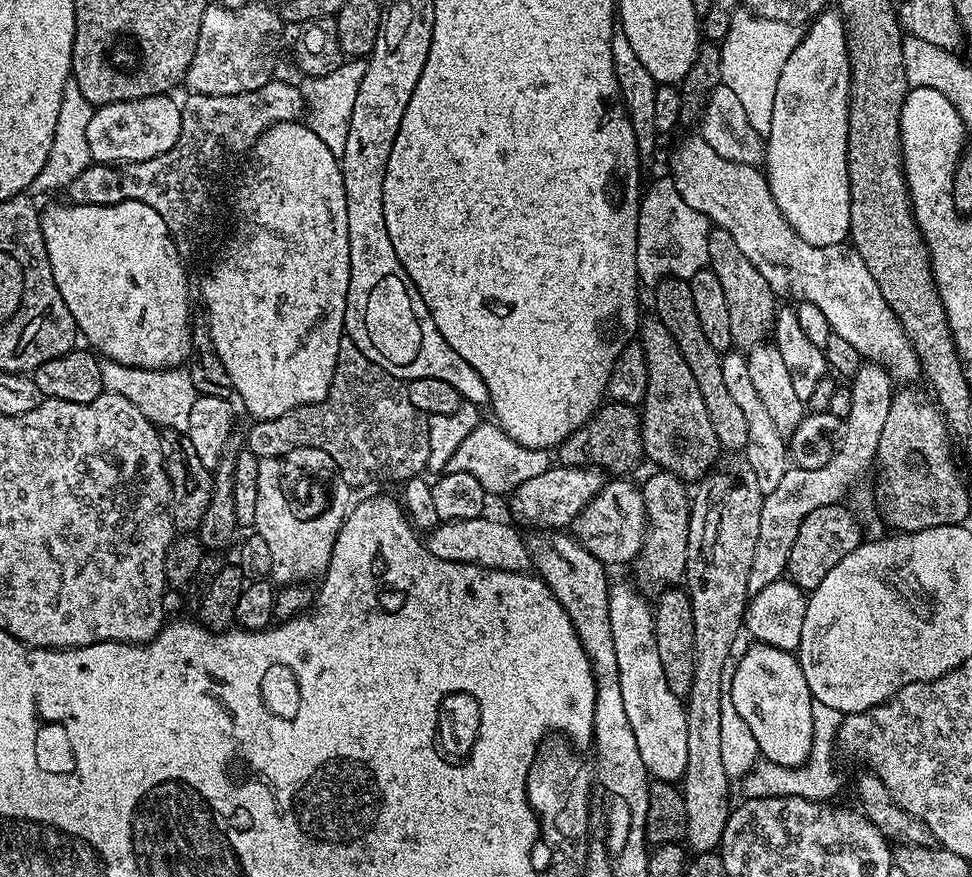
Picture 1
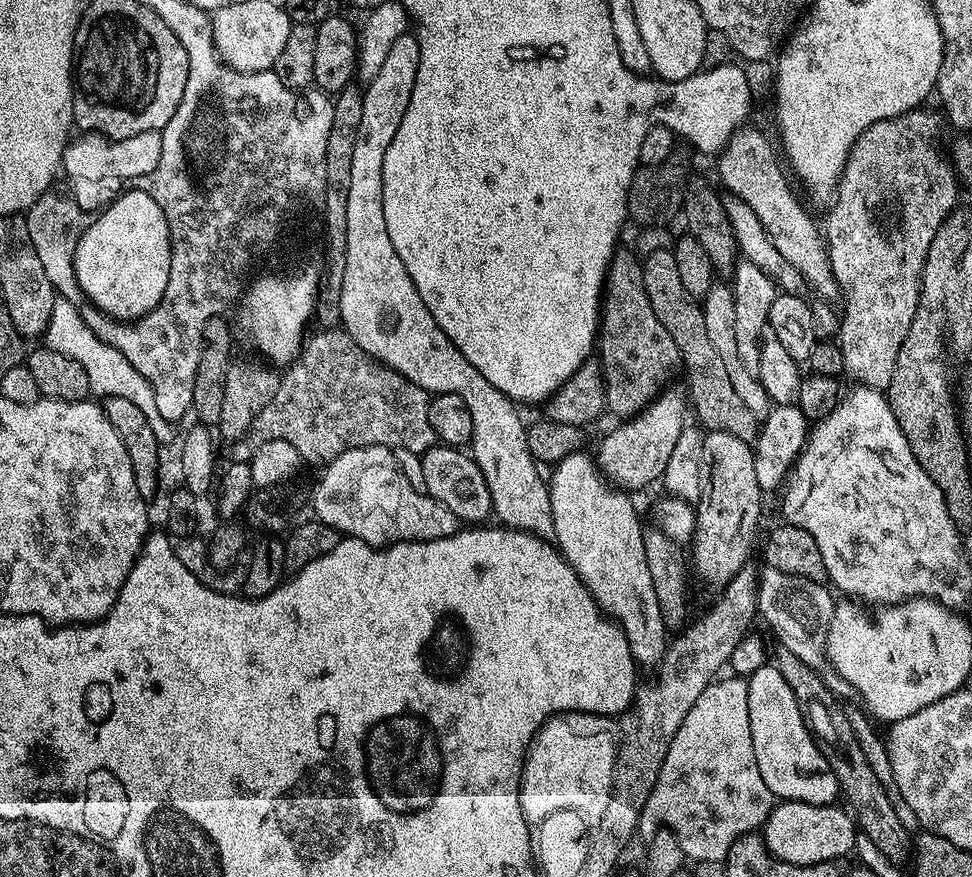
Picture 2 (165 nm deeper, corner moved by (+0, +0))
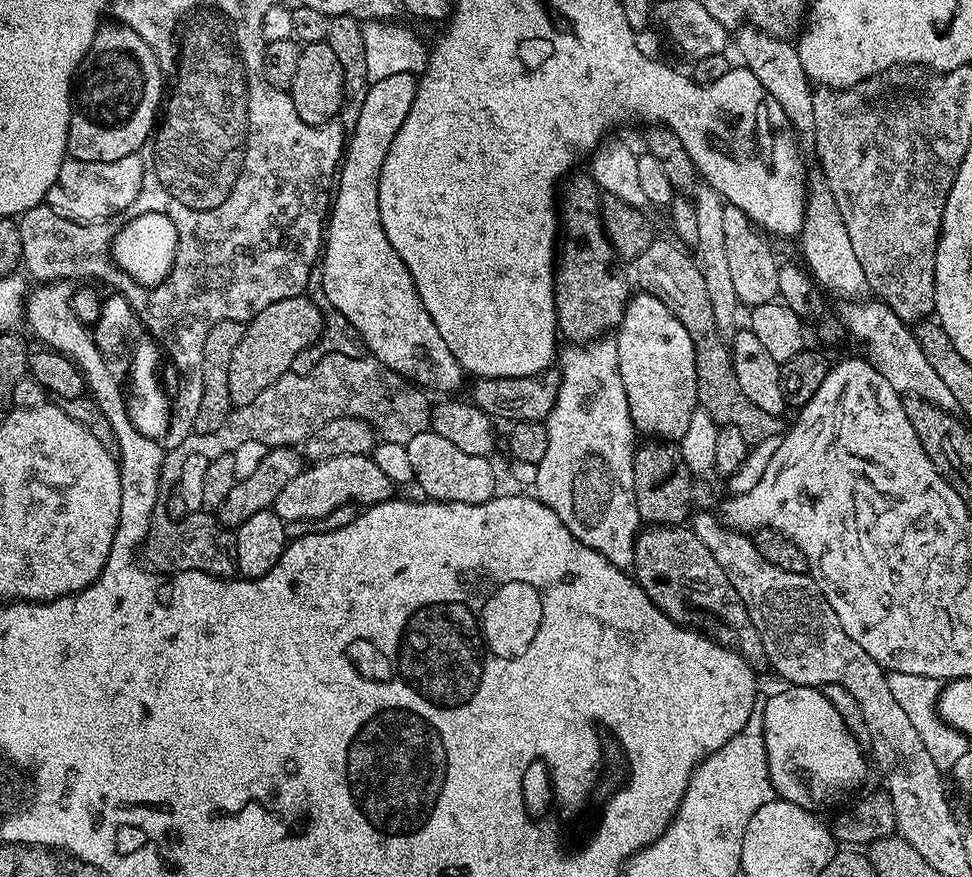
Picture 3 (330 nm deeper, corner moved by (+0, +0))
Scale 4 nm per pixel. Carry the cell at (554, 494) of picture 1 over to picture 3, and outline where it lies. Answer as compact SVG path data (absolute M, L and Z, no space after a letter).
M643 290L637 293L629 299L614 336L632 426L641 437L678 442L686 434L690 417L698 410L694 342L690 342L686 326L670 314L666 302L658 302L658 298Z

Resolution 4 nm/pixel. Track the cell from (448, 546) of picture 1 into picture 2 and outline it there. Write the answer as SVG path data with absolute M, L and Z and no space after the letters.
M362 446L346 450L323 469L316 489L310 492L311 514L345 537L388 546L410 540L437 540L460 531L462 522L442 502L427 492L414 490L402 474L396 453L386 446Z

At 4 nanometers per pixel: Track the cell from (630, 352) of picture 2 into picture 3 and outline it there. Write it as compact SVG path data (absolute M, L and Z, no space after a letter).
M573 171L562 188L562 243L558 248L556 268L556 327L559 335L563 339L565 336L572 344L587 344L619 329L630 299L628 280L620 273L621 265L604 229L604 219L600 213L602 190L587 171L580 171Z

